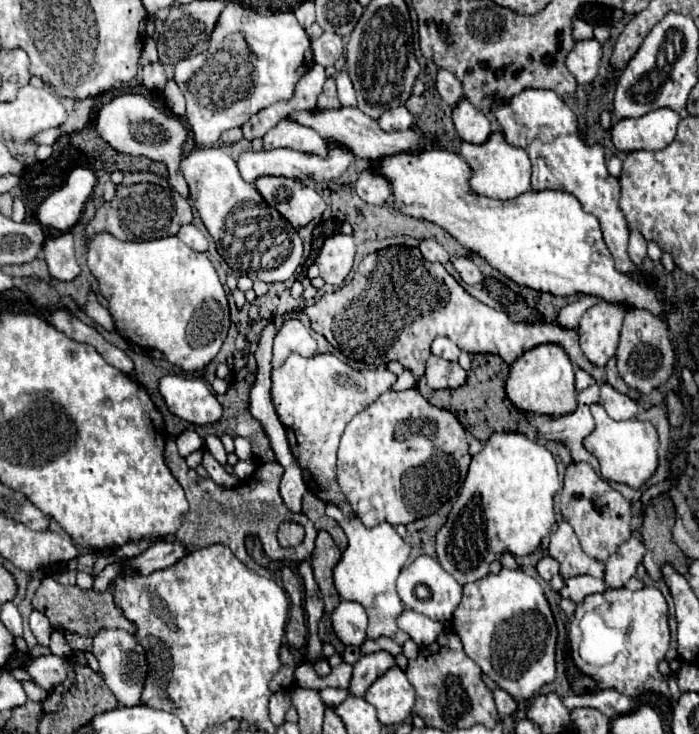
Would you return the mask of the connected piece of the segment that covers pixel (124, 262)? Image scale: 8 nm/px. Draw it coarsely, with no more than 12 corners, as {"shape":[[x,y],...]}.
{"shape":[[178,236],[90,242],[116,332],[186,372],[220,352],[226,292]]}

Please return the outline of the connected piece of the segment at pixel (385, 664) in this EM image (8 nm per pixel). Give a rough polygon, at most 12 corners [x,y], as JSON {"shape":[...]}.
{"shape":[[390,652],[360,656],[350,694],[364,696],[380,674],[396,664]]}

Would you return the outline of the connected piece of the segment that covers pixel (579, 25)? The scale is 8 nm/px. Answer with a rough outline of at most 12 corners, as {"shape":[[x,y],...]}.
{"shape":[[584,20],[574,22],[574,38],[594,38],[592,26]]}

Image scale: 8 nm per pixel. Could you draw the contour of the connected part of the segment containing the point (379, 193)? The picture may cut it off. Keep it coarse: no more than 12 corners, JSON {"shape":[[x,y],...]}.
{"shape":[[372,170],[360,172],[356,192],[382,206],[392,194],[388,180]]}

